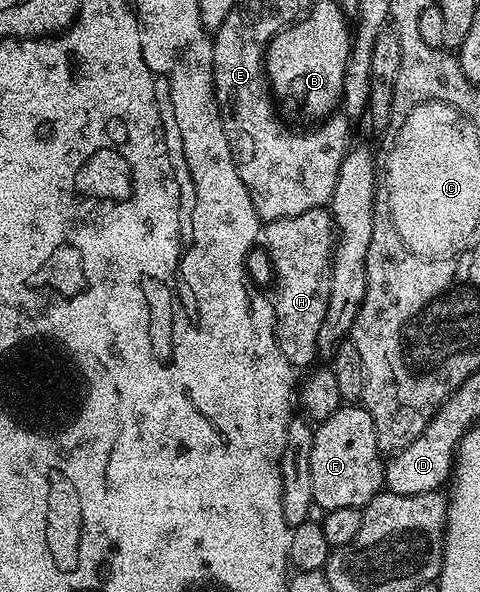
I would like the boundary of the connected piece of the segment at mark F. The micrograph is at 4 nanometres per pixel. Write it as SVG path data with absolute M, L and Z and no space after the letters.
M346 403L314 430L312 495L329 511L336 507L362 509L384 489L384 454L378 448L372 415L358 403Z

